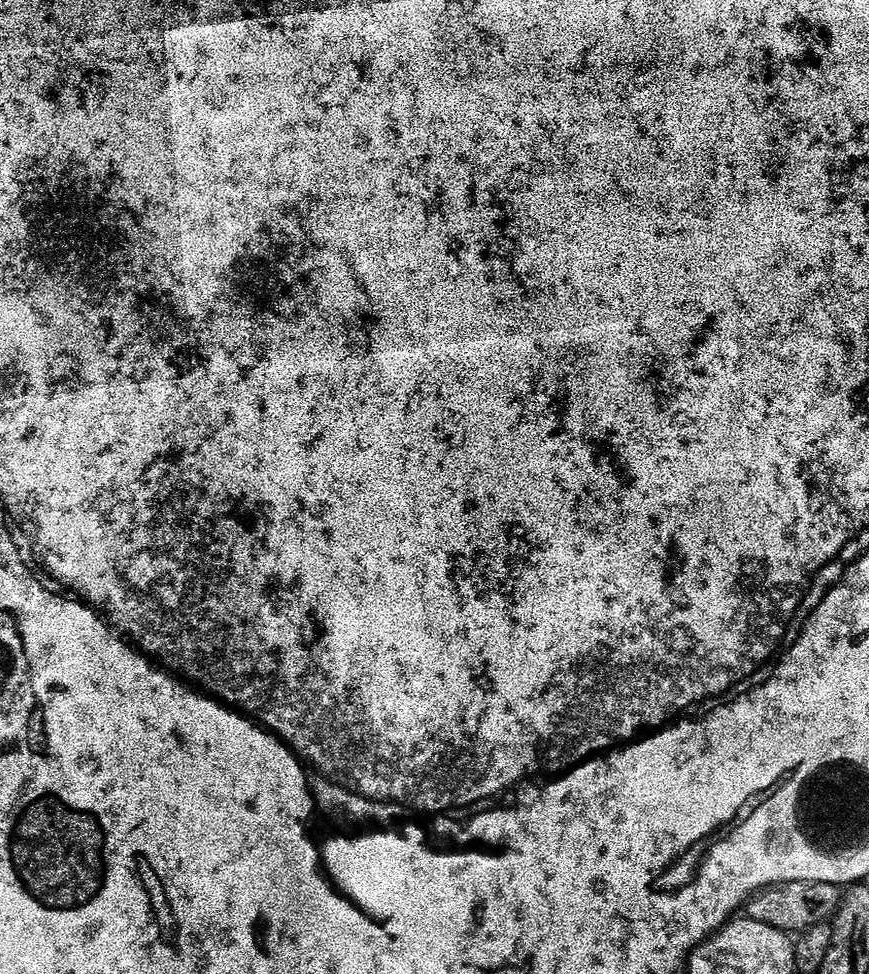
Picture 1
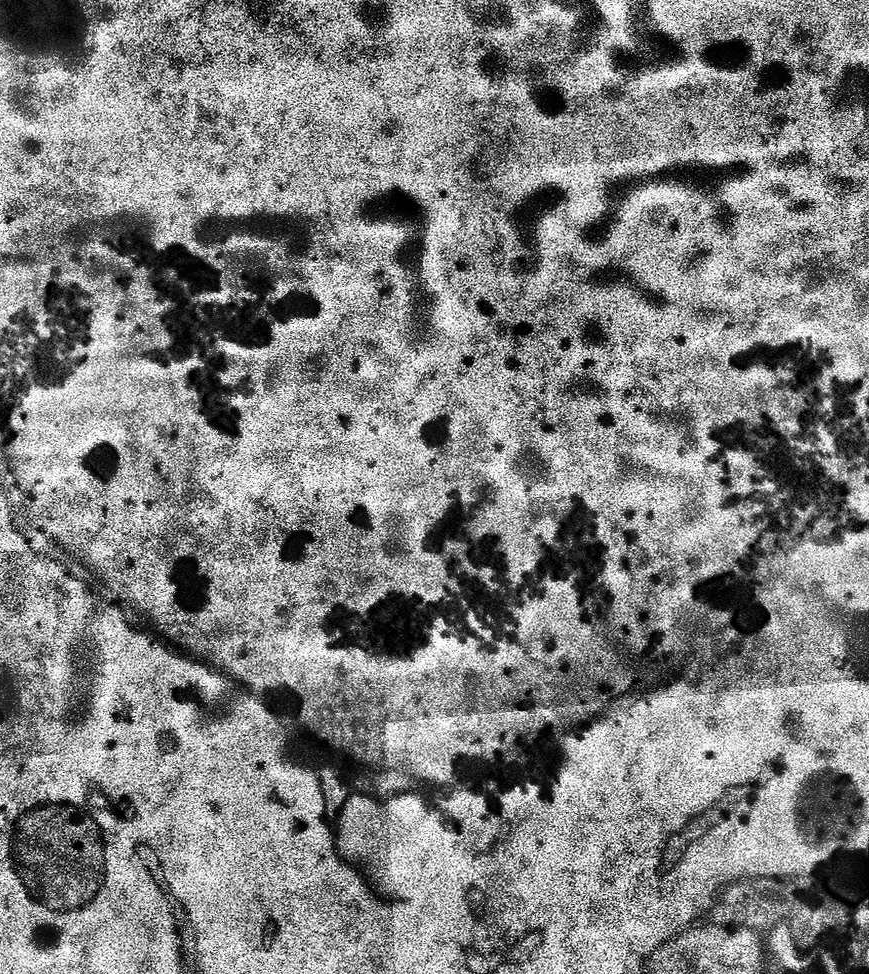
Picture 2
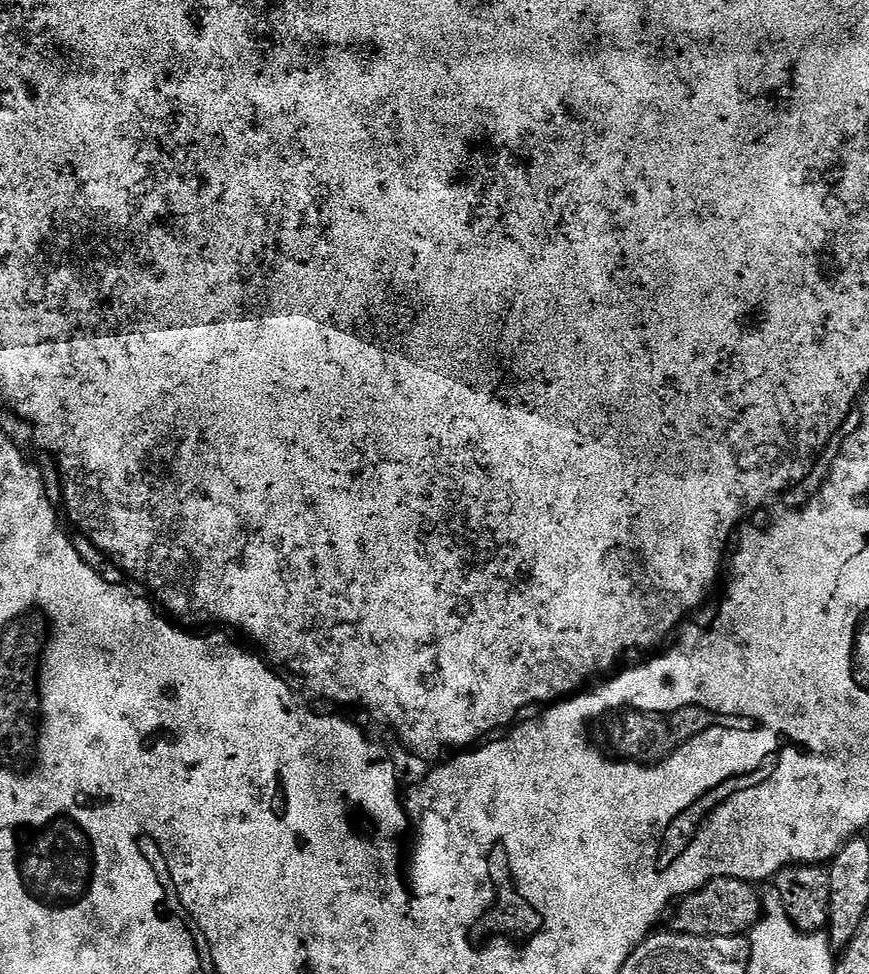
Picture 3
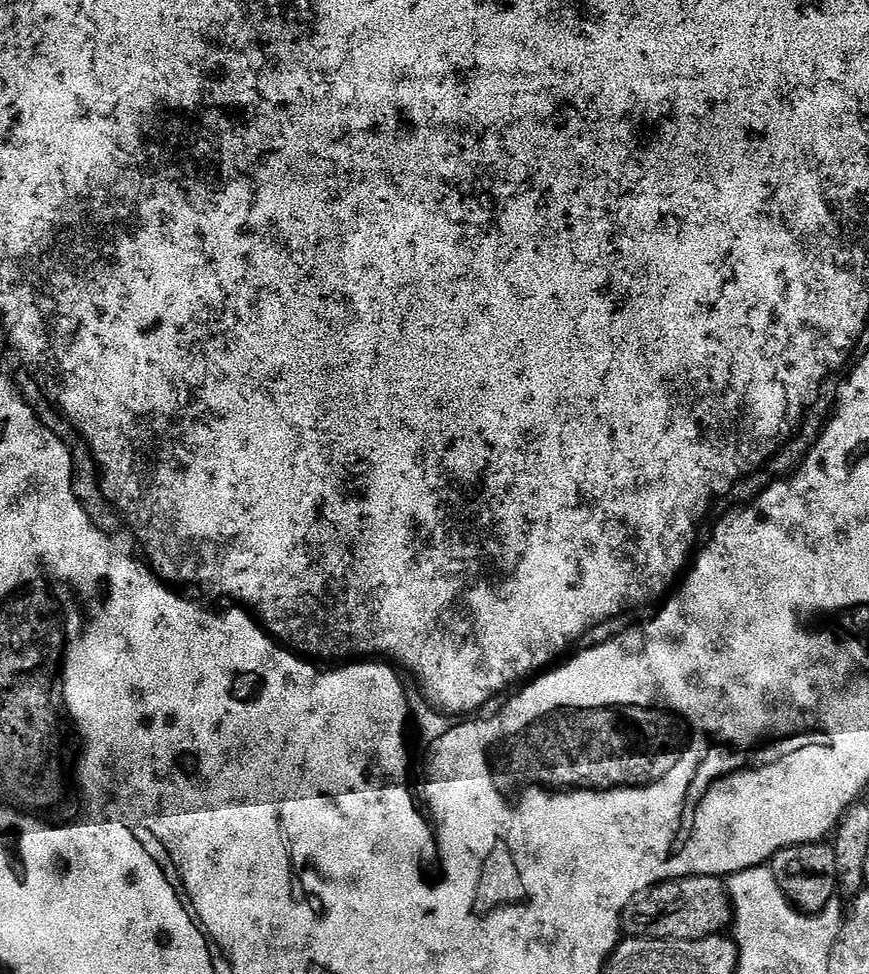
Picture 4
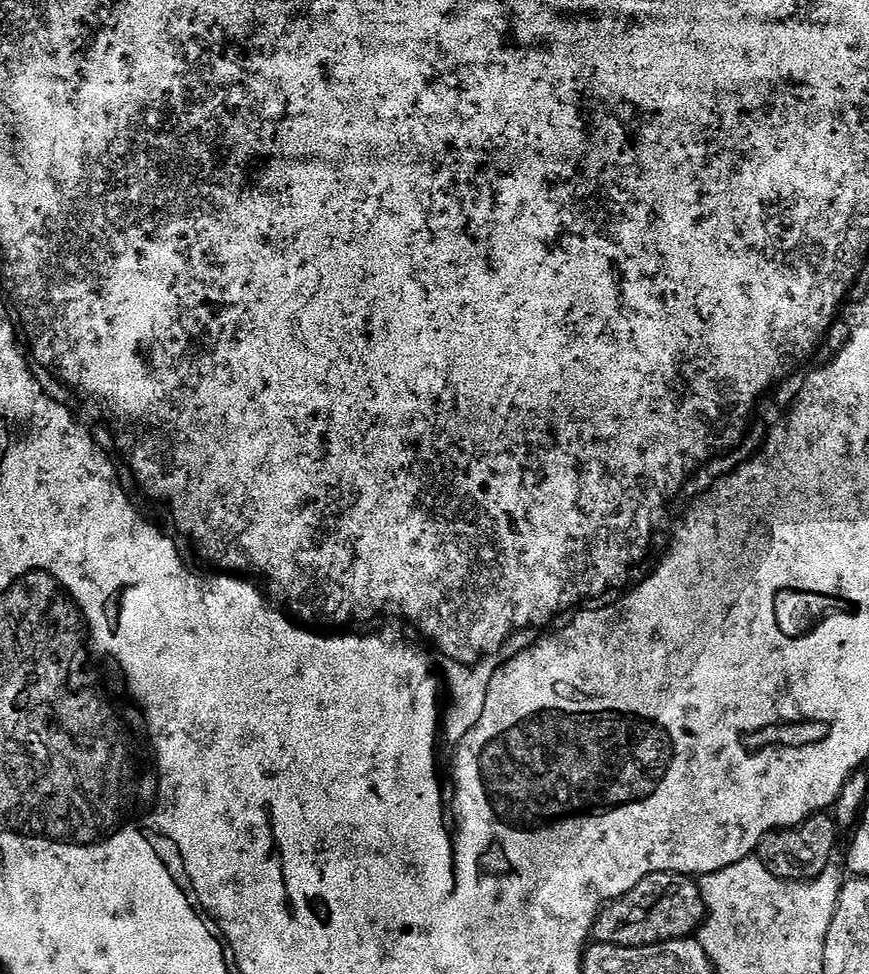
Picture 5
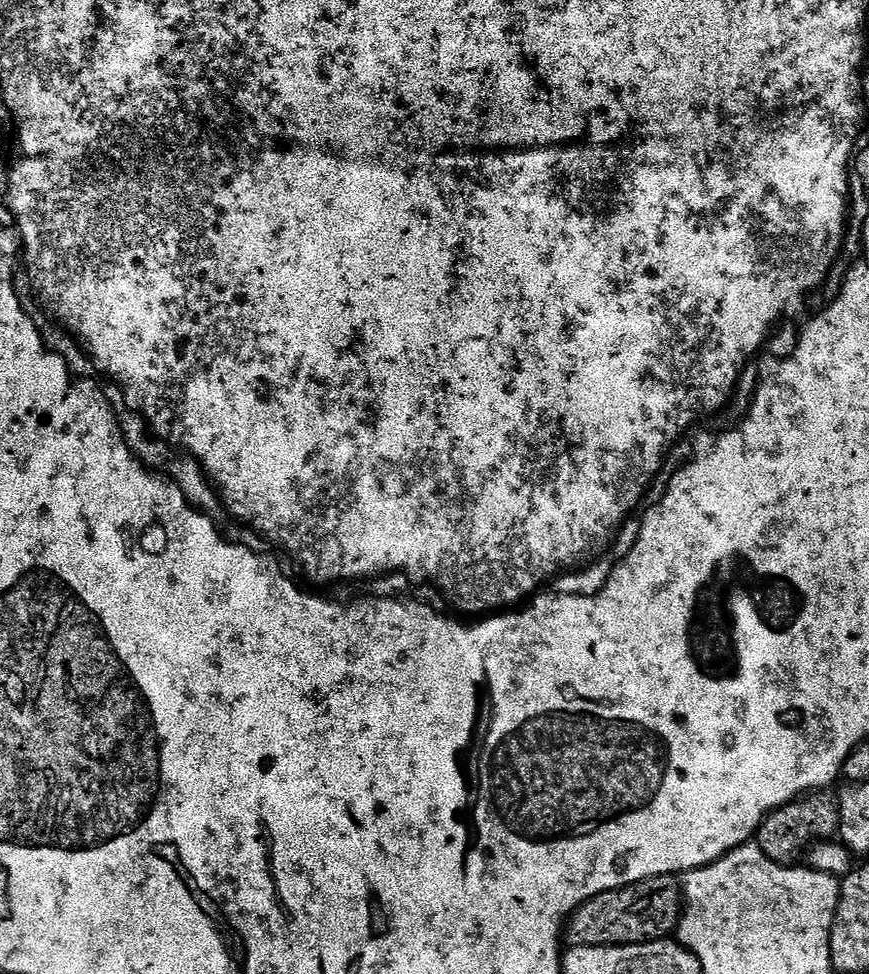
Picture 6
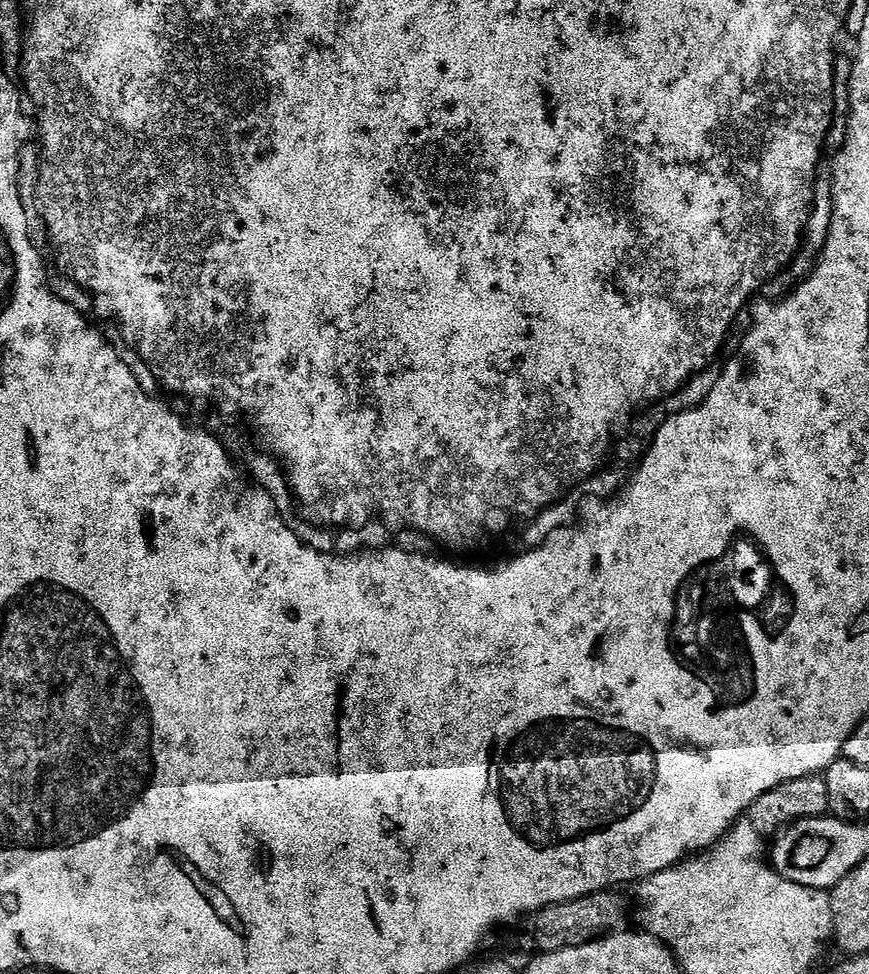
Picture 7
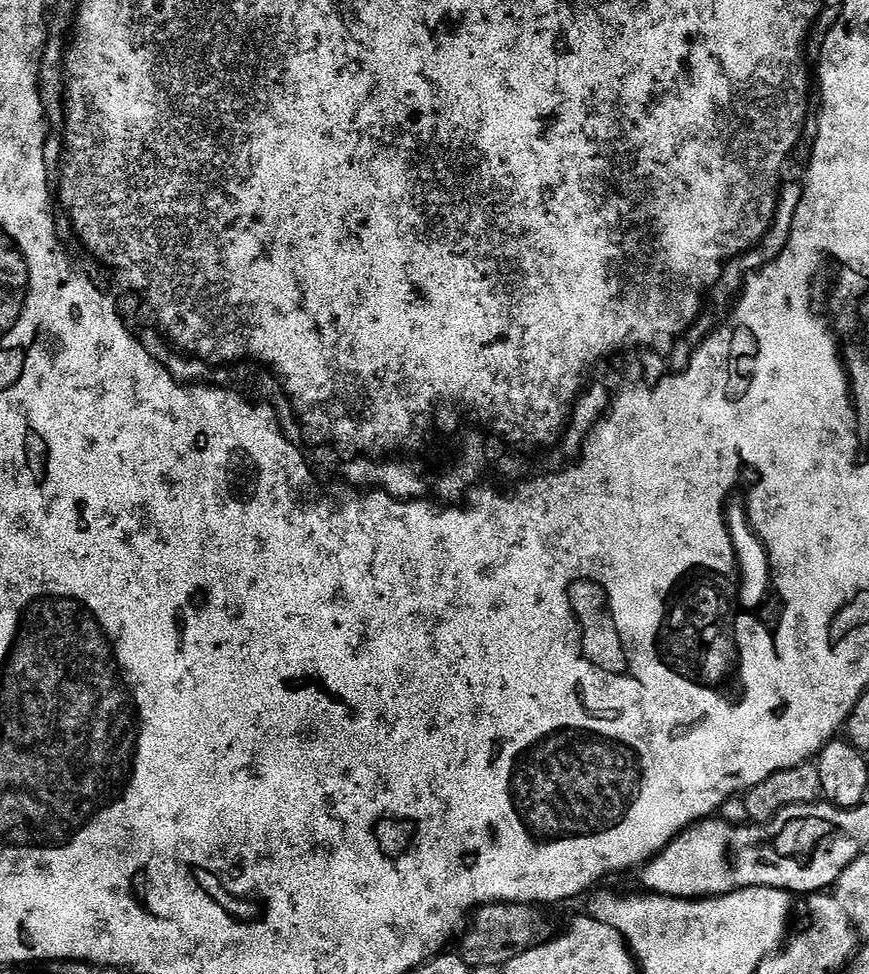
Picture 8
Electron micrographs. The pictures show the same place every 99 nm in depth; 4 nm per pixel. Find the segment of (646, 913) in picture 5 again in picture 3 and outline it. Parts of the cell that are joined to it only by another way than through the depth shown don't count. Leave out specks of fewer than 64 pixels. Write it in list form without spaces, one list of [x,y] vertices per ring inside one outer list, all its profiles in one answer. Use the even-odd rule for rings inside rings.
[[[723,876],[706,882],[697,892],[683,897],[671,913],[671,931],[687,936],[739,936],[761,920],[762,892],[755,883]]]

